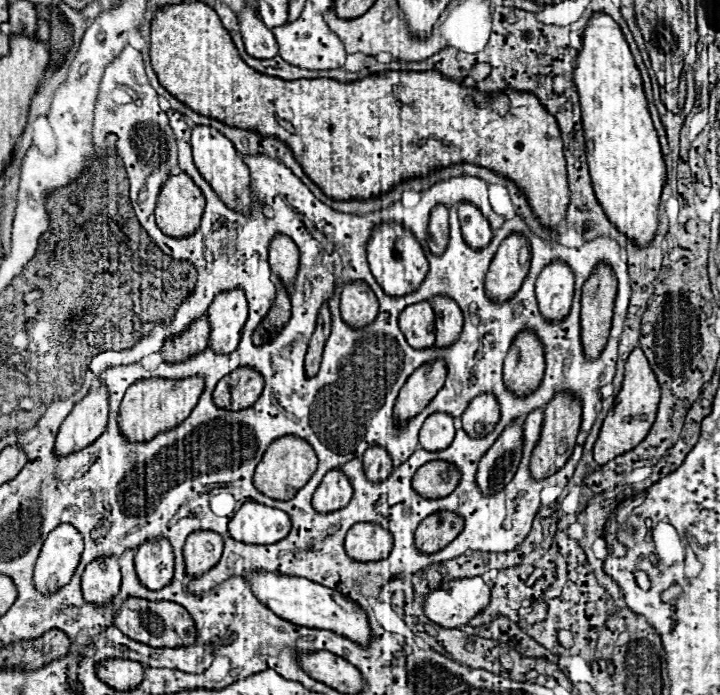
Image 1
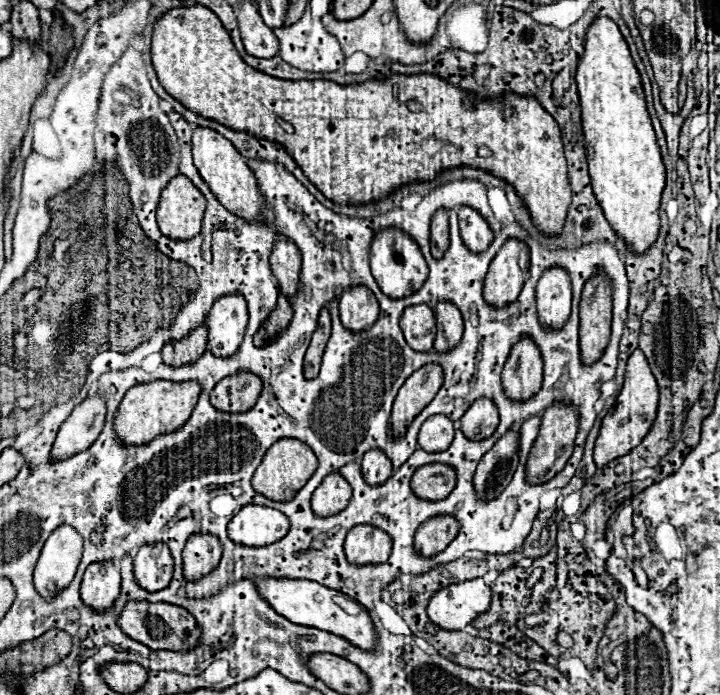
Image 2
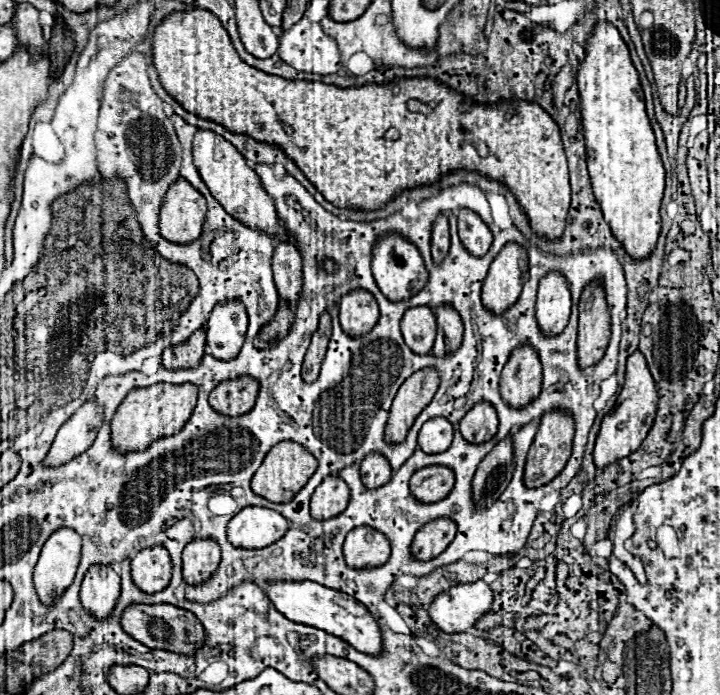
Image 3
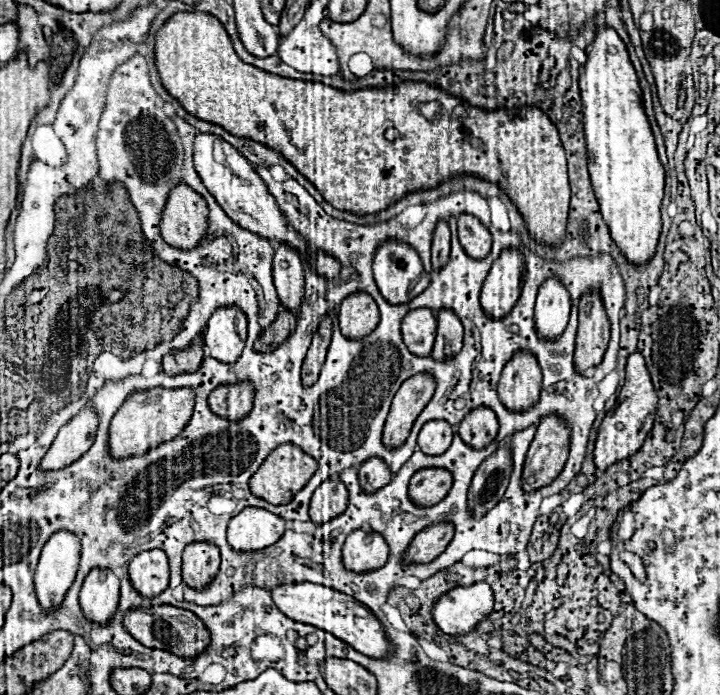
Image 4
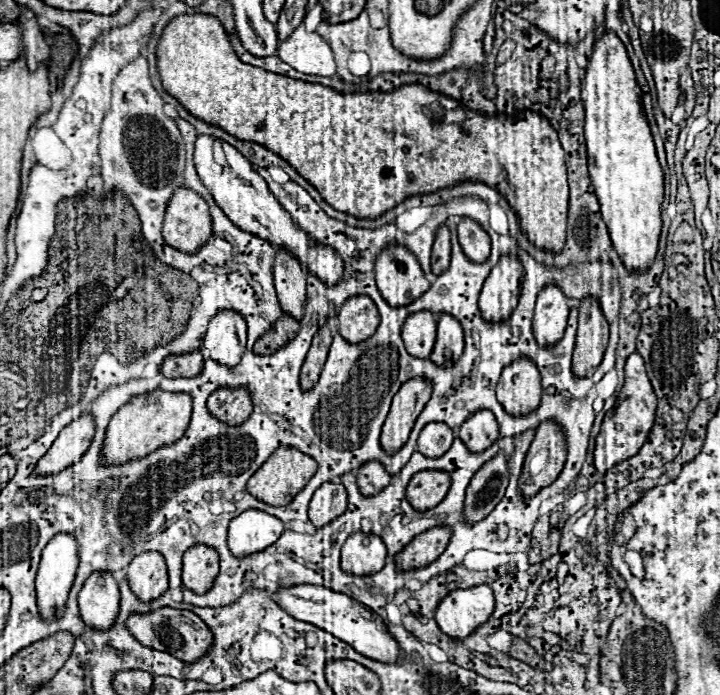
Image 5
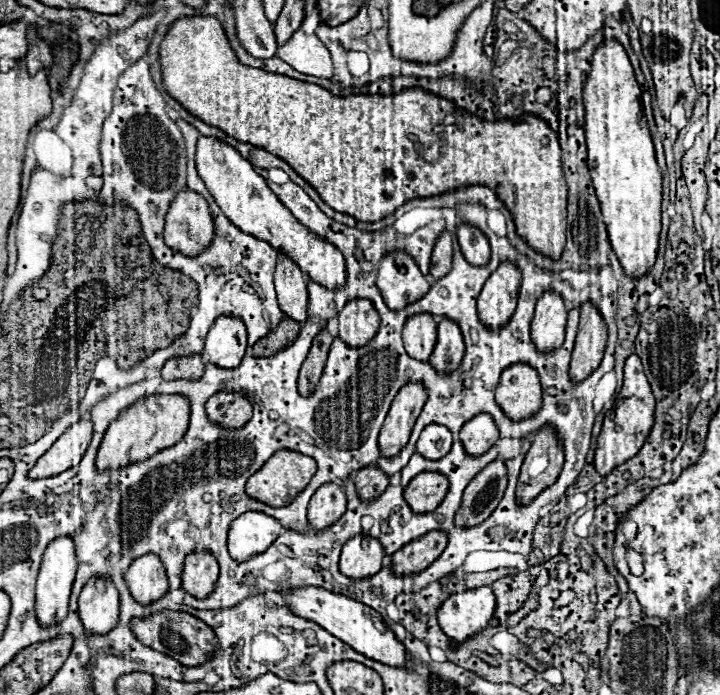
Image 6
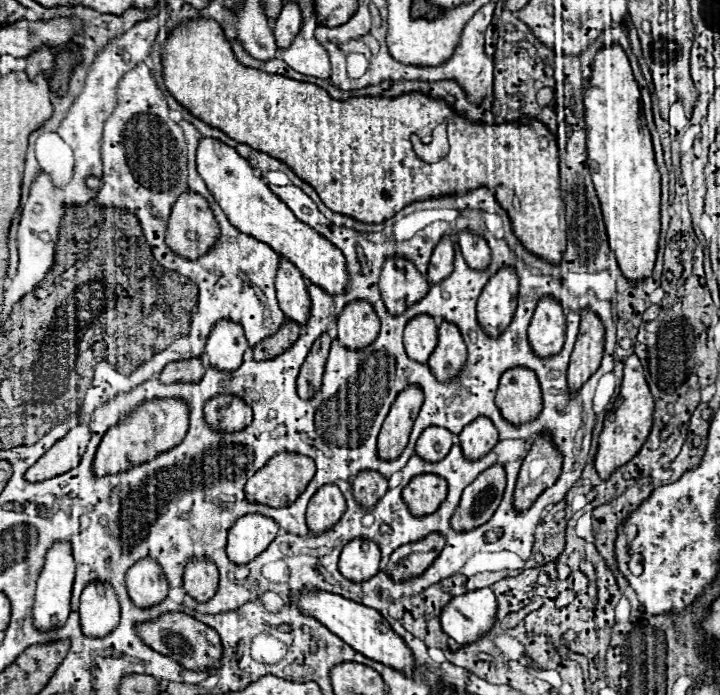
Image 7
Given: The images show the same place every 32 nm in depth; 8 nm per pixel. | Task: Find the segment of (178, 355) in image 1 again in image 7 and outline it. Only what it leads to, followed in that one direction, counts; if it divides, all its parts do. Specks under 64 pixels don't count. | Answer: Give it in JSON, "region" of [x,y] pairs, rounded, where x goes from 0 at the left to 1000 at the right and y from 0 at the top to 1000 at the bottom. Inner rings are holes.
{"region":[[[261,515],[261,518],[233,521],[222,538],[222,547],[239,553],[244,547],[278,547],[278,541],[283,541],[283,527],[278,515]]]}

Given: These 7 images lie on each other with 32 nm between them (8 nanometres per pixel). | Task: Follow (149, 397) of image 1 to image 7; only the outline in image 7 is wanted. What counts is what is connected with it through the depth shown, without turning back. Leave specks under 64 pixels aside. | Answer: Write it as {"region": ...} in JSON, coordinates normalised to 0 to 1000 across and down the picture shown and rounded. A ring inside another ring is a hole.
{"region":[[[214,573],[197,578],[144,624],[133,647],[131,679],[133,685],[144,685],[144,679],[172,679],[189,668],[197,668],[200,662],[211,662],[222,650],[231,650],[233,645],[250,639],[258,622],[261,622],[261,584],[256,576]]]}

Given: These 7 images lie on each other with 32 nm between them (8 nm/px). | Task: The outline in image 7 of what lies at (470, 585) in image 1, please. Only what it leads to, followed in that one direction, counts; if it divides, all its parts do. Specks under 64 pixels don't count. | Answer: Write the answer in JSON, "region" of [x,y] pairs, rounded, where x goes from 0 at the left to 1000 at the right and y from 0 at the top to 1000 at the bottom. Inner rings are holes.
{"region":[[[664,846],[628,858],[611,881],[614,906],[636,927],[653,927],[672,915],[689,889],[689,860],[681,846]]]}

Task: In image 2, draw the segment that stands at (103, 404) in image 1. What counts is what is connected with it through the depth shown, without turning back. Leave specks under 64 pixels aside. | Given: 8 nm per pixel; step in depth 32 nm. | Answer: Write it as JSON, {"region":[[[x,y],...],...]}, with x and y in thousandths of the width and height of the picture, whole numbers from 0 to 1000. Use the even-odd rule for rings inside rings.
{"region":[[[125,567],[103,593],[89,604],[72,642],[75,662],[92,662],[106,650],[114,650],[139,627],[147,607],[147,578],[139,567]]]}

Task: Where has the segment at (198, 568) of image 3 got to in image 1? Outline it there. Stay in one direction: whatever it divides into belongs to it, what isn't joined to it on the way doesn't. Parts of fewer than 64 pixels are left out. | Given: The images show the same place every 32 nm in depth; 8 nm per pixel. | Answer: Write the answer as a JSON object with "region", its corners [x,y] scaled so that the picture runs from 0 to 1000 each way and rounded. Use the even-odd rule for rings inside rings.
{"region":[[[272,763],[258,774],[256,783],[256,806],[258,823],[264,832],[289,823],[308,800],[311,774],[294,763]]]}

